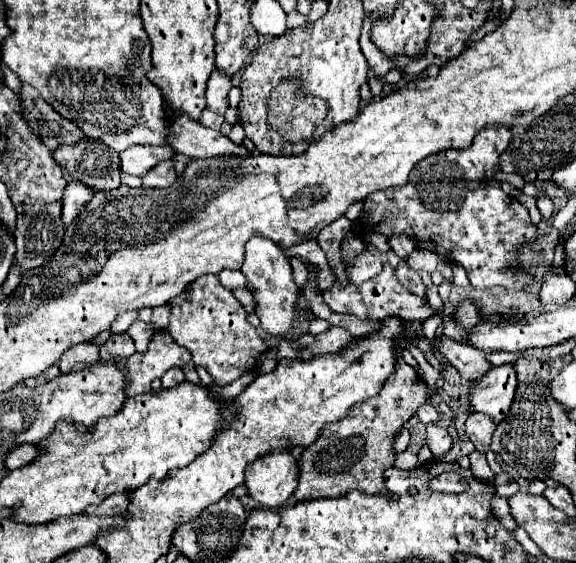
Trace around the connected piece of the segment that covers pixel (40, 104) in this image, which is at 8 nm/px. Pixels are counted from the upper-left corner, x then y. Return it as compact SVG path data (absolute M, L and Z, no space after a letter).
M21 85L19 101L21 115L29 123L29 129L47 145L51 153L57 151L57 145L77 145L81 139L85 139L85 133L73 121L59 115L49 103L45 103L31 85Z

